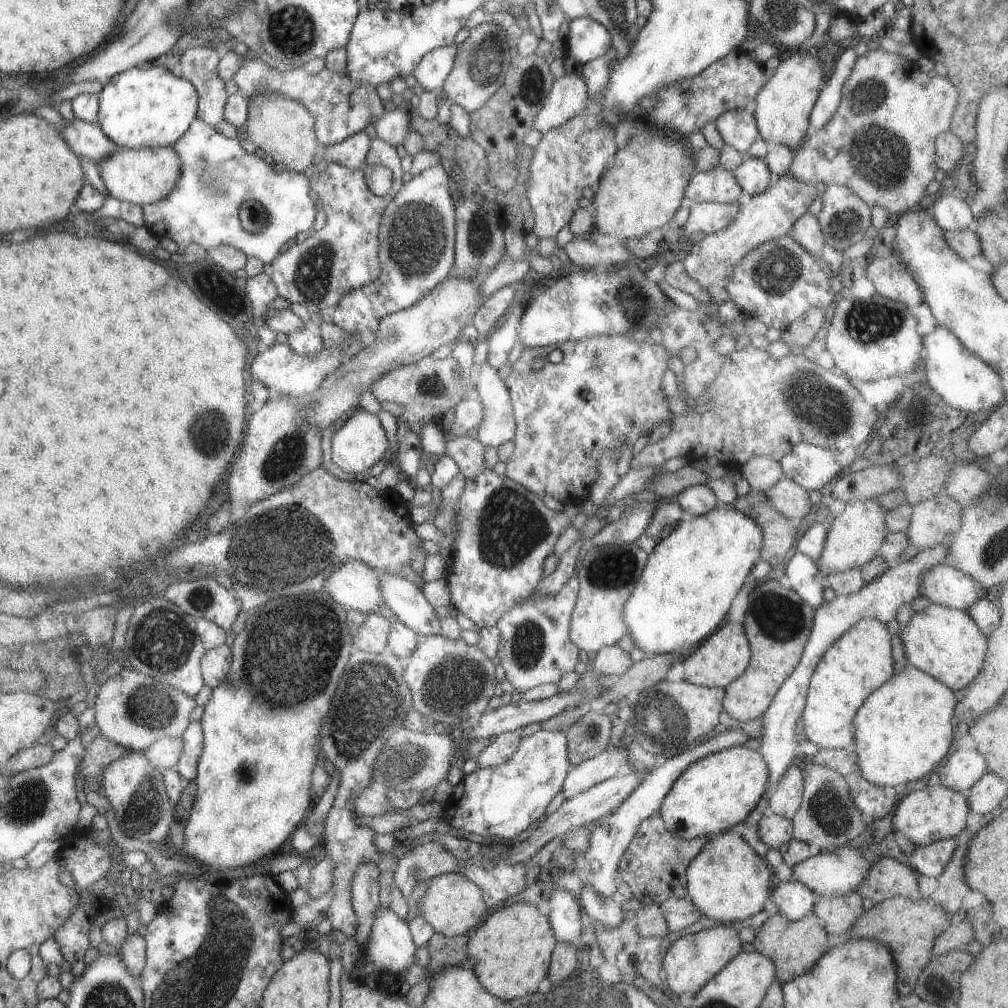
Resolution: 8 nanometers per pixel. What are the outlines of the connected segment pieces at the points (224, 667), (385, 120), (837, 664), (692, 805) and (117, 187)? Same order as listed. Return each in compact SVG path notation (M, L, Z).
M223 644L206 650L200 660L200 675L204 684L214 689L223 680L231 664L231 649Z
M395 108L391 112L384 112L373 123L378 139L392 147L401 146L407 132L409 132L410 116L403 108Z
M864 618L852 624L824 652L811 675L801 713L802 735L819 749L840 749L852 746L853 717L857 708L873 690L893 673L891 633L884 622Z
M721 749L690 764L673 781L658 806L667 832L682 839L716 836L736 829L766 790L765 761L753 749Z
M171 145L159 148L115 149L95 165L109 197L139 206L163 198L175 186L180 173L180 160Z

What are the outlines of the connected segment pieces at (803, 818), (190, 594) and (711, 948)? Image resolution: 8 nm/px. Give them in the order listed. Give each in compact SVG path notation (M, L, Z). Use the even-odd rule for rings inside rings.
M809 761L802 763L802 797L799 808L790 820L792 822L792 838L810 846L816 847L819 851L833 850L845 845L848 840L855 838L866 825L863 822L859 811L850 801L846 782L831 769L812 765Z
M199 578L193 582L173 580L161 594L165 600L176 604L181 612L195 620L211 621L226 632L240 610L231 589L225 589L211 578Z
M718 924L713 928L695 931L674 940L669 948L665 948L662 956L662 981L673 994L695 995L696 992L711 979L716 972L725 966L741 950L738 932L731 926Z

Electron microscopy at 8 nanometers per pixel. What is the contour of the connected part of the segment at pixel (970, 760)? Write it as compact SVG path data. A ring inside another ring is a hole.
M975 749L953 751L937 772L938 784L954 791L967 791L986 771L984 758Z

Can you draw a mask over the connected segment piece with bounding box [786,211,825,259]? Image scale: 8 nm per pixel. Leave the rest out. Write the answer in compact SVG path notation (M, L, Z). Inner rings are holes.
M805 211L793 223L793 226L786 232L786 235L798 245L801 245L801 248L809 251L811 256L821 259L820 252L825 242L816 216Z

